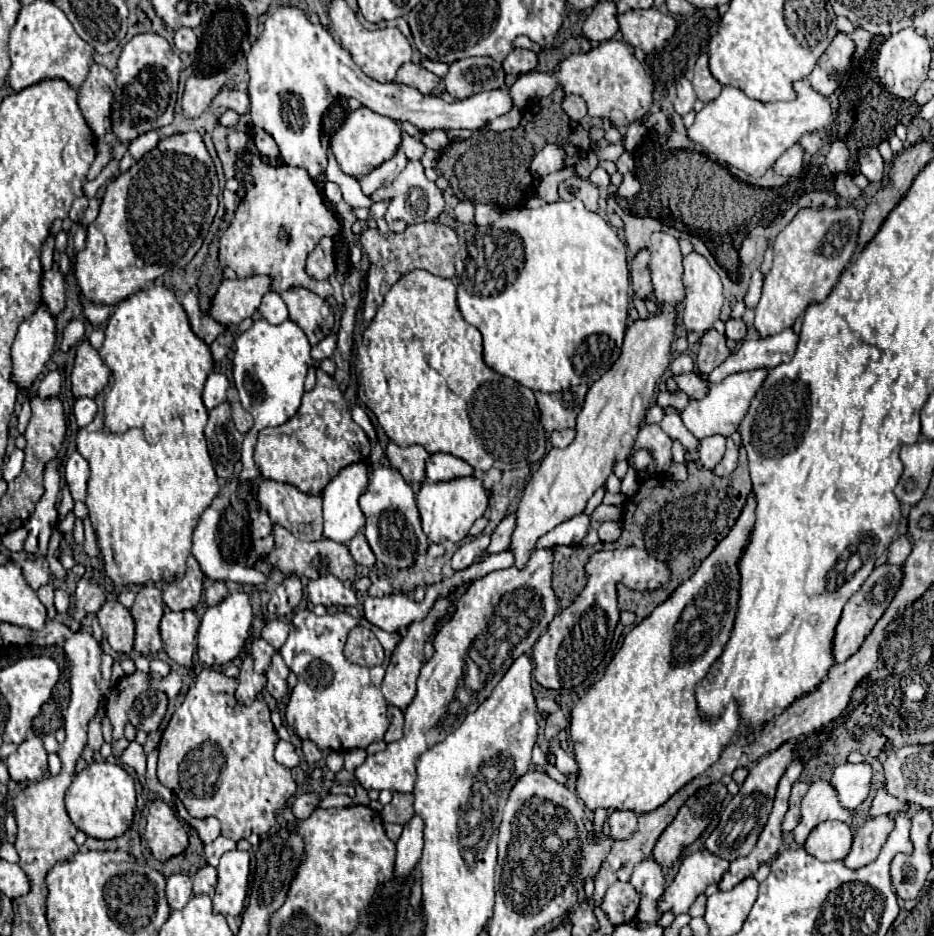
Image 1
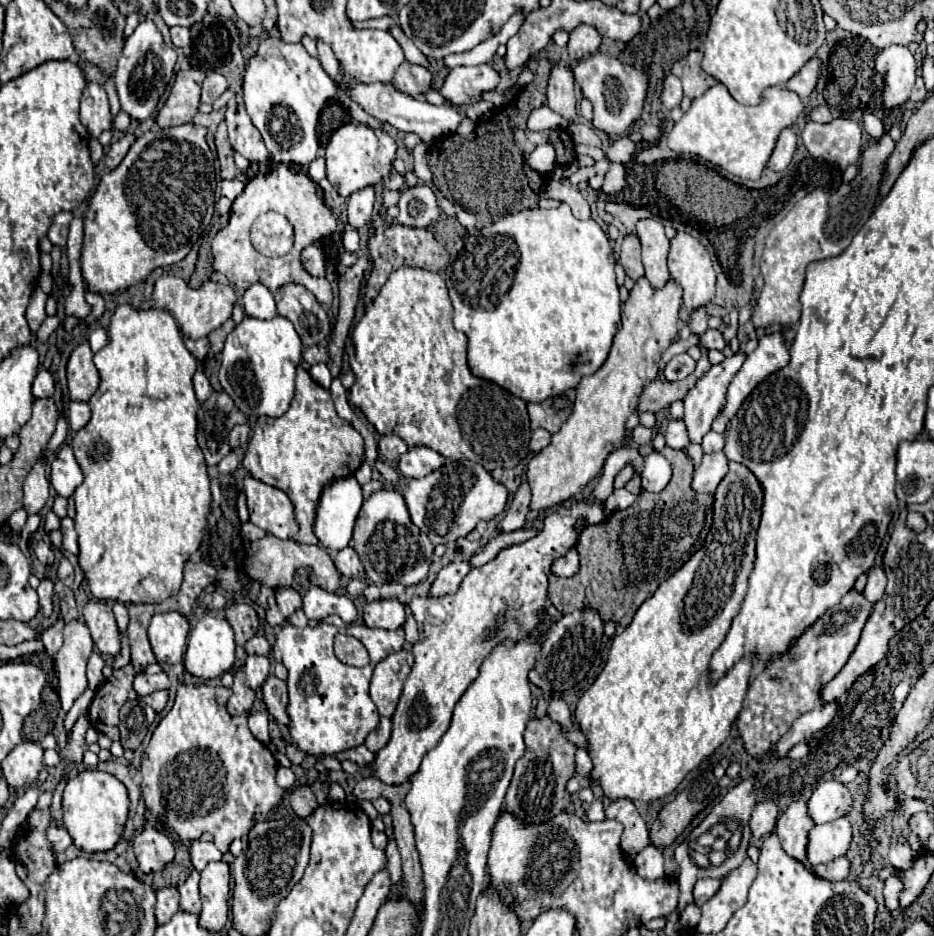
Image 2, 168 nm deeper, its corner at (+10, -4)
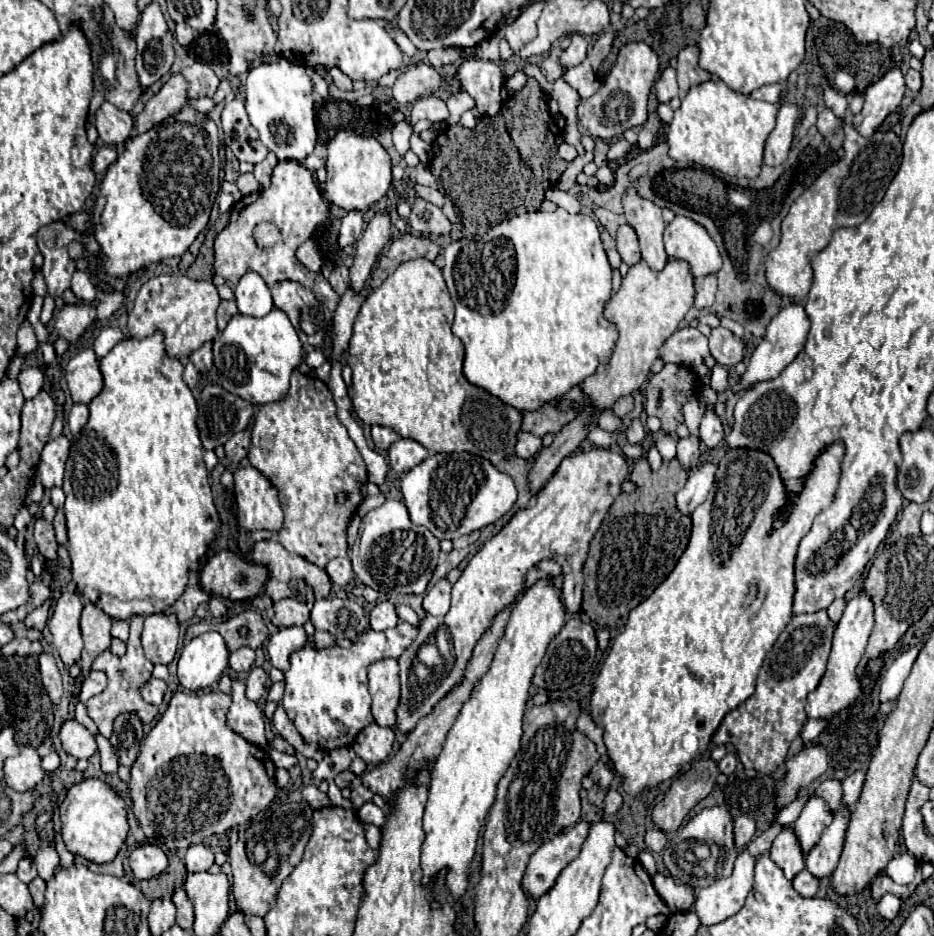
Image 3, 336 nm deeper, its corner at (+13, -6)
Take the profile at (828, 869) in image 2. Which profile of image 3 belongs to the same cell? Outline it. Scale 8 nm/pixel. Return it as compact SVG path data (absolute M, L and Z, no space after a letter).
M800 871L800 875L794 877L794 889L802 895L802 897L814 897L820 889L820 879L816 879L810 871Z

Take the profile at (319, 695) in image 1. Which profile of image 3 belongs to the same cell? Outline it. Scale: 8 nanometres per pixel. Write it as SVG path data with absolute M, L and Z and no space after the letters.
M398 623L396 629L388 629L382 633L364 631L358 639L358 657L356 653L342 649L338 645L316 649L314 639L308 637L304 647L296 649L290 655L290 669L286 671L286 691L282 705L296 725L298 733L306 743L320 745L324 751L332 751L338 747L348 747L354 743L356 735L374 723L370 703L372 697L368 693L366 669L376 659L394 657L398 659L406 647L416 639L418 629L408 623Z

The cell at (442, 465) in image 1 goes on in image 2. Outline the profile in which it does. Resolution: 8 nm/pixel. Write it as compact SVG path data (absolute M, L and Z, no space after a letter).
M417 445L417 447L411 447L407 453L403 453L399 457L399 473L403 477L425 477L427 473L431 473L431 469L439 469L439 465L443 465L443 457L425 447L425 445Z

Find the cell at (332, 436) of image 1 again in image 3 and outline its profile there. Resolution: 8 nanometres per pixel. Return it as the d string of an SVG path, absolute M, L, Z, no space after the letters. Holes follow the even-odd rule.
M296 369L290 379L288 395L280 403L260 407L252 425L248 461L280 491L284 527L278 531L278 539L290 553L302 555L318 567L326 567L330 559L348 553L346 527L350 517L356 513L358 503L362 501L360 485L366 481L368 473L358 447L350 439L346 427L336 419L336 405L330 389L320 379L302 375ZM340 493L346 493L348 497L344 501L338 501Z

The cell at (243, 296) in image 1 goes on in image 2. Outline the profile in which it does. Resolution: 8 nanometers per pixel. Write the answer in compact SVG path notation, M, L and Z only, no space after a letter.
M161 275L155 281L153 293L151 293L151 301L153 301L151 307L169 311L175 317L183 337L201 339L201 337L207 337L211 331L215 331L217 327L221 327L231 317L235 299L237 299L235 291L229 285L205 281L199 289L191 289L191 287L187 287L187 281L183 281L181 277Z

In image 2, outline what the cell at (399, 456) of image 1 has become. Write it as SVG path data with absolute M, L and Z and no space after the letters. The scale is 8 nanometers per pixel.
M383 435L379 439L379 455L389 463L397 463L399 455L403 455L407 449L407 443L397 435Z

